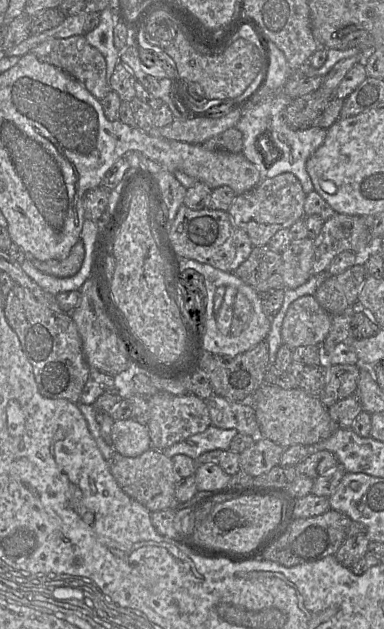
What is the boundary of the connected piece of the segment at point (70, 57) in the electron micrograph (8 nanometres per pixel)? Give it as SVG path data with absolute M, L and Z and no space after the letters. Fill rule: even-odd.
M85 35L68 38L52 38L34 47L29 53L40 61L60 68L79 81L95 98L101 101L110 91L106 77L106 61L101 52L89 44Z

